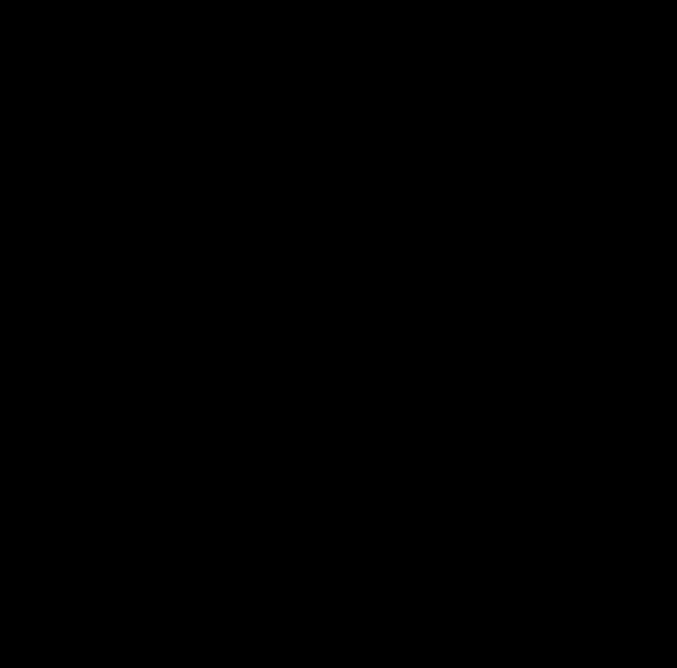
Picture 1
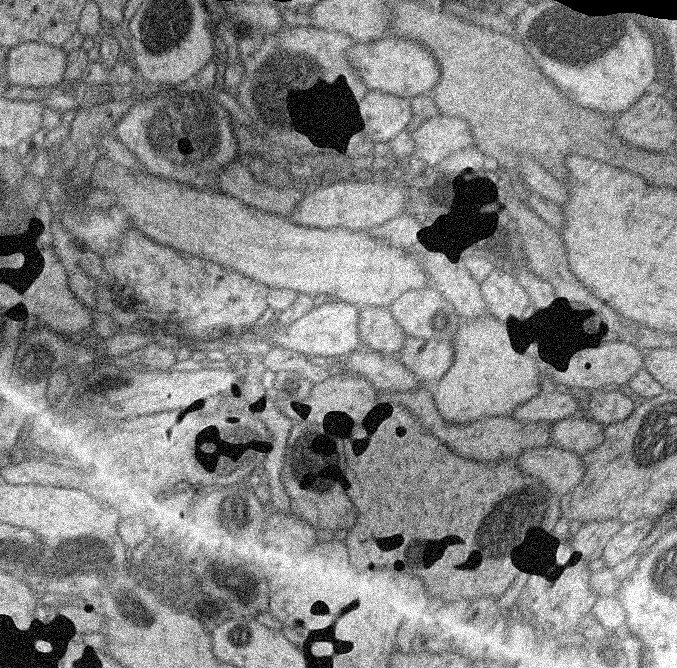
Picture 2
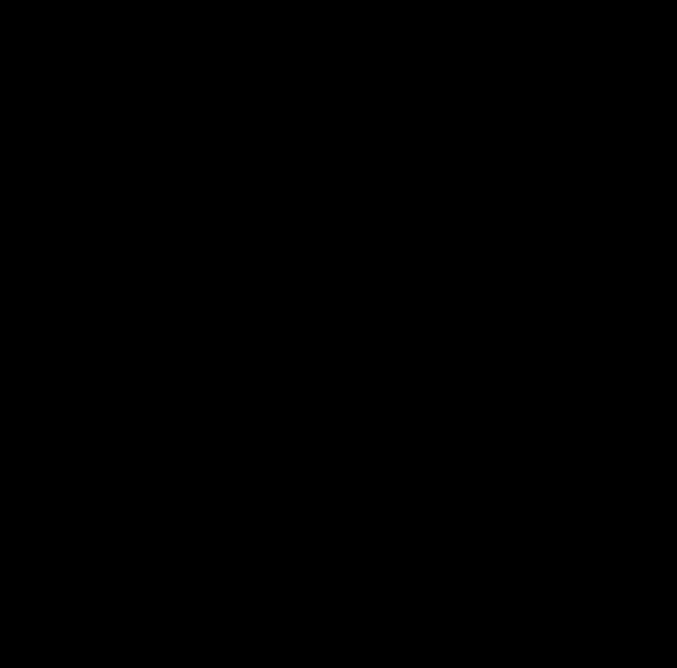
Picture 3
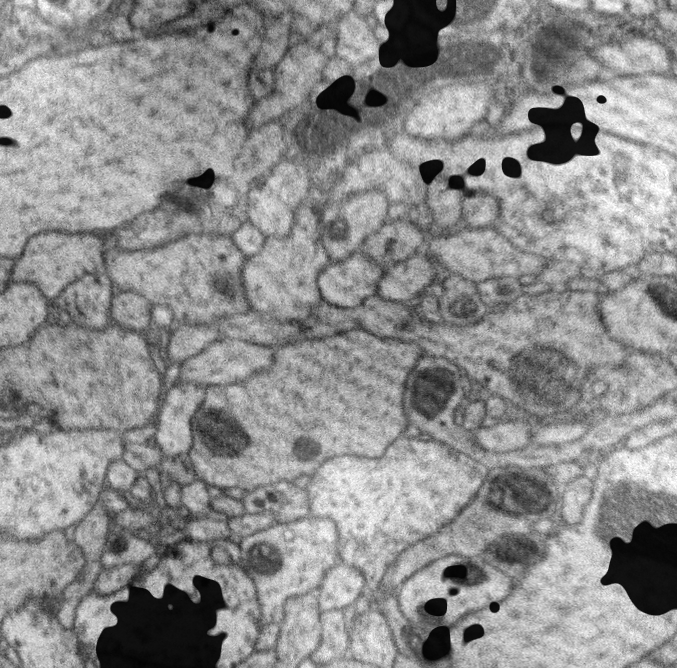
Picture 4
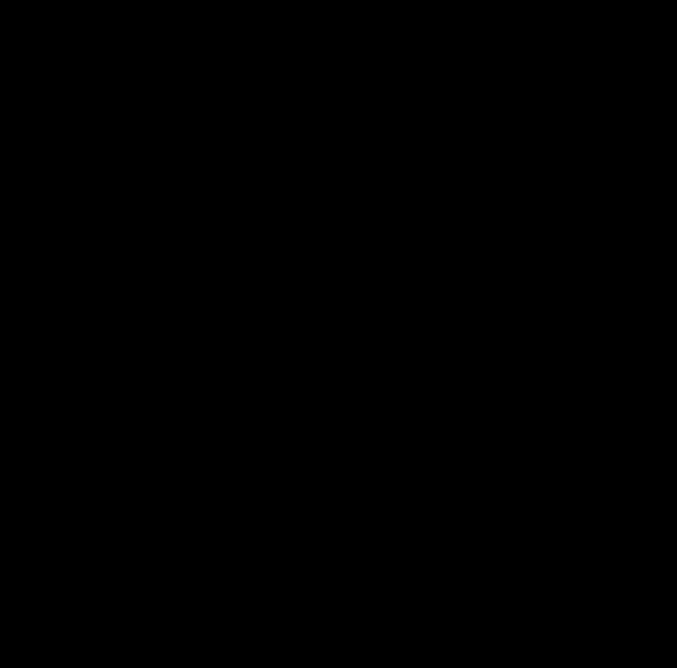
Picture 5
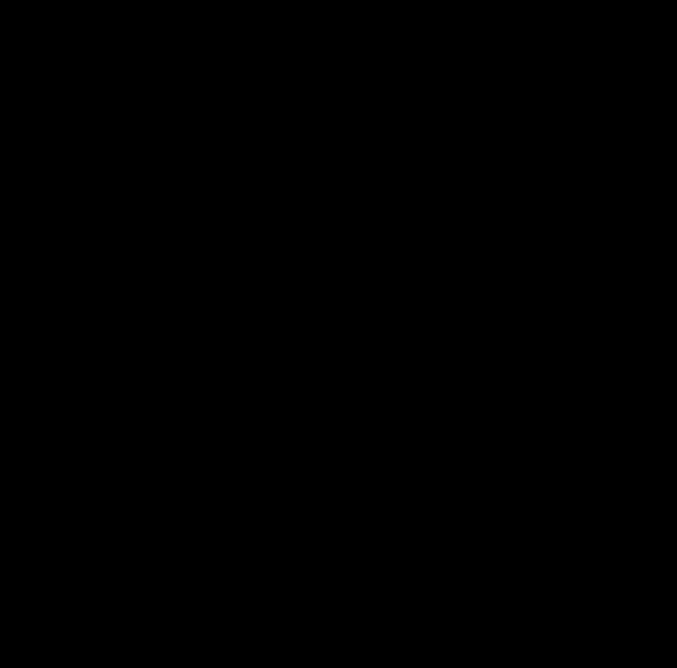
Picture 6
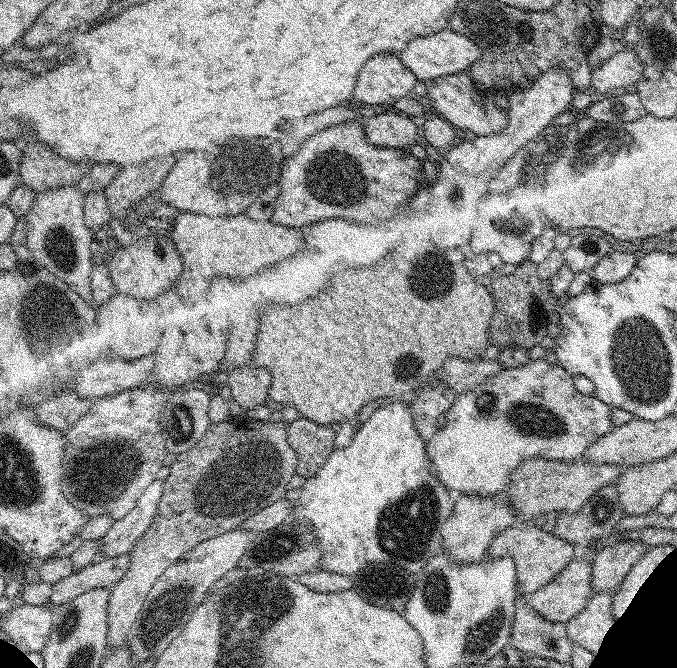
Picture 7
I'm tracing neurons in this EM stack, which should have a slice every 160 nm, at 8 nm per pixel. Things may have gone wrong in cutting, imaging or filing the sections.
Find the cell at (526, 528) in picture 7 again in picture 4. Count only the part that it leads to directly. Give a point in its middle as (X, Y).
(372, 640)

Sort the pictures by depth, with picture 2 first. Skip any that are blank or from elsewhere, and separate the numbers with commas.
2, 4, 7

